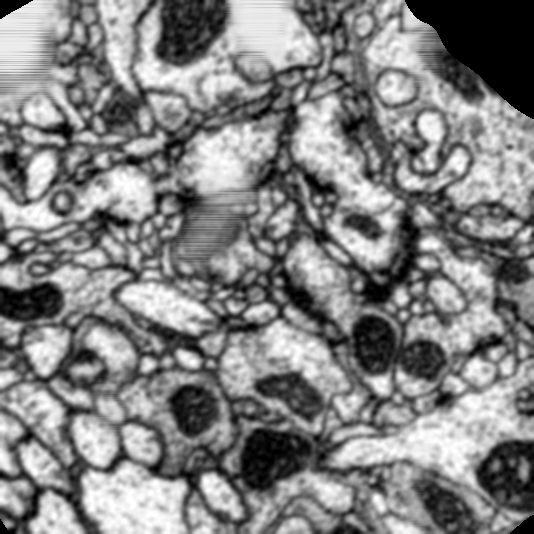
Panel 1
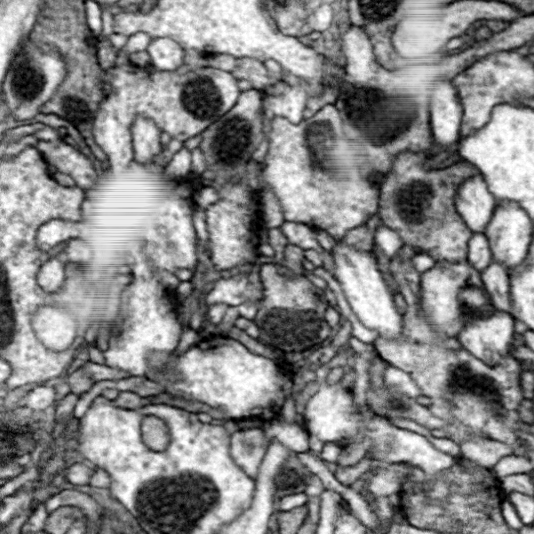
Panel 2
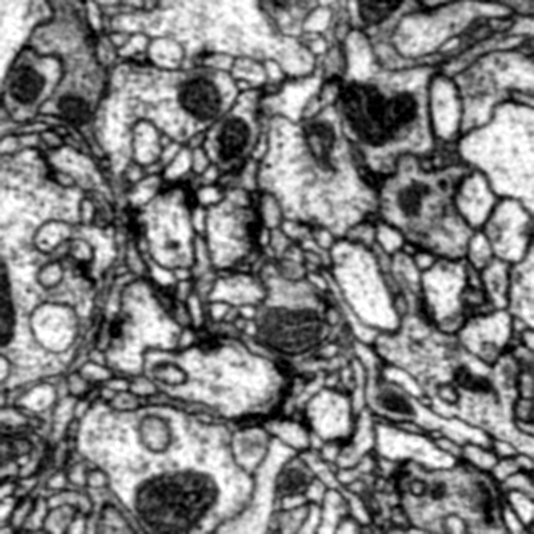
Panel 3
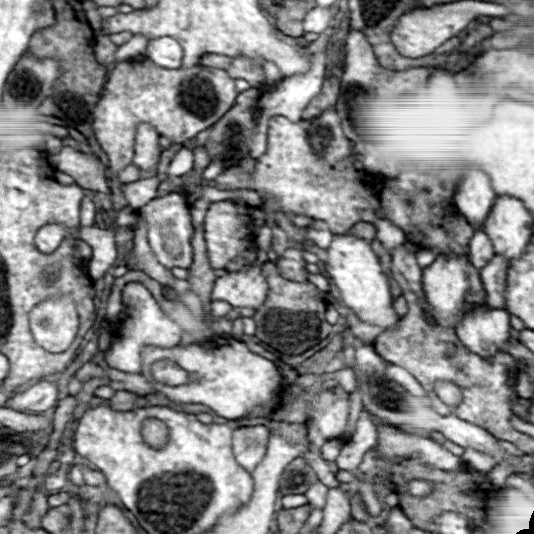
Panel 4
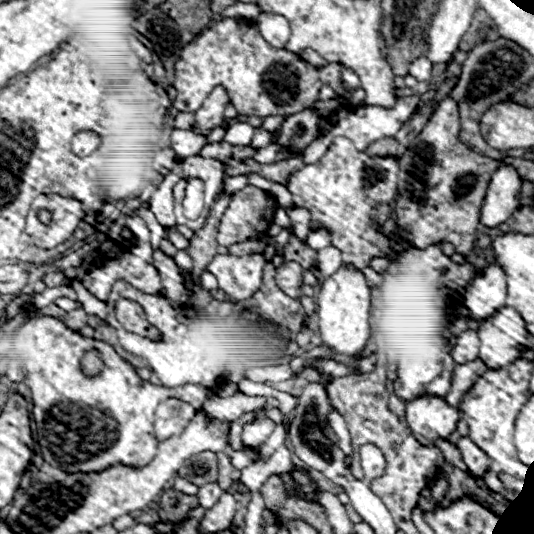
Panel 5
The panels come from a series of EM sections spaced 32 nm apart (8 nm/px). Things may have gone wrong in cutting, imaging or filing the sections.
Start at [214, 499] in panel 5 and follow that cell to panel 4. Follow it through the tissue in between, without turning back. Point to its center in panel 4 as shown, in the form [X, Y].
[318, 495]

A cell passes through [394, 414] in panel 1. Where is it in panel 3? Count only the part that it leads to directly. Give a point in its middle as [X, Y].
[252, 71]

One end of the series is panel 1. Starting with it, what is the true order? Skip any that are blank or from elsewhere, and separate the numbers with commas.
1, 2, 3, 4, 5

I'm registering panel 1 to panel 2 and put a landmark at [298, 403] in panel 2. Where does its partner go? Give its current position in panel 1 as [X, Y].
[158, 179]

